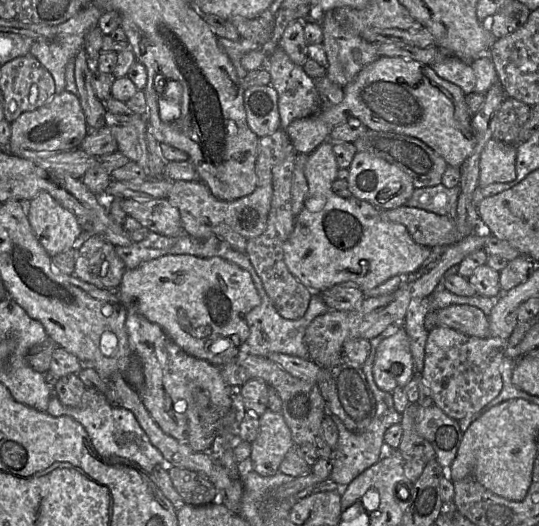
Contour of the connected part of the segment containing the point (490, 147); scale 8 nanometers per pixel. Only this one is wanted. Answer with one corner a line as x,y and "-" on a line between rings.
495,139
487,141
480,156
478,188
515,180
516,146

